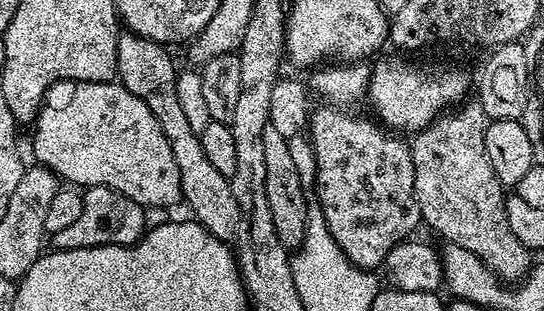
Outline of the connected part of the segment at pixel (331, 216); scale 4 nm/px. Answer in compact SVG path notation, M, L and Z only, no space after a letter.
M344 61L339 65L321 65L311 72L313 92L317 91L328 103L320 103L311 108L307 124L312 152L316 158L316 181L314 192L320 198L318 209L323 213L326 225L338 241L342 253L356 267L376 269L383 264L386 253L394 245L404 242L413 234L416 226L421 226L418 201L414 197L414 161L412 148L404 143L399 134L389 133L375 118L367 119L356 109L365 102L368 93L370 67L364 61Z

